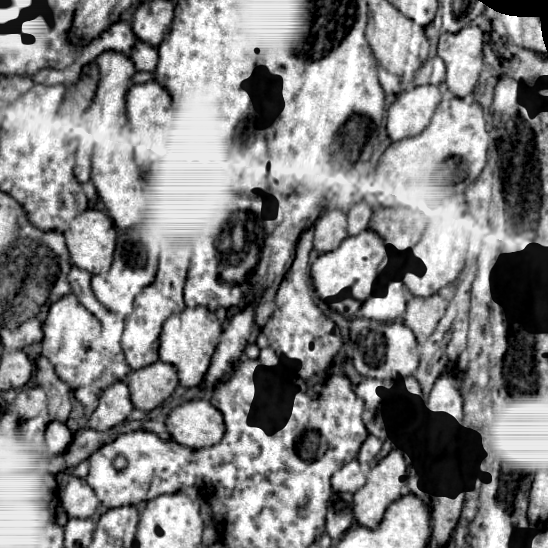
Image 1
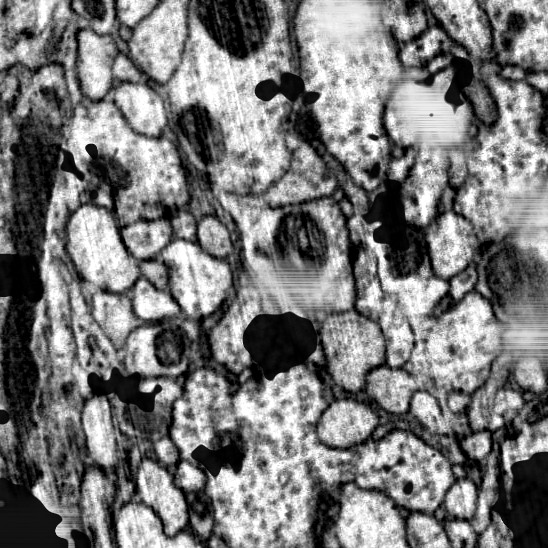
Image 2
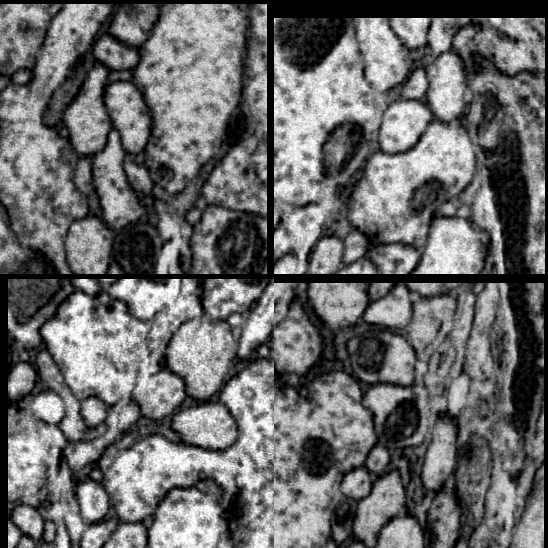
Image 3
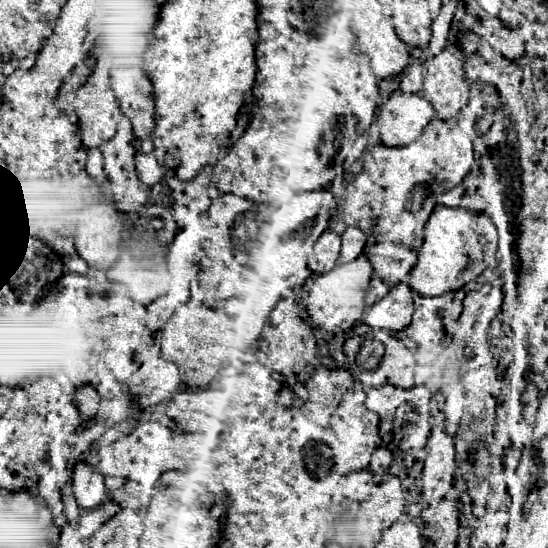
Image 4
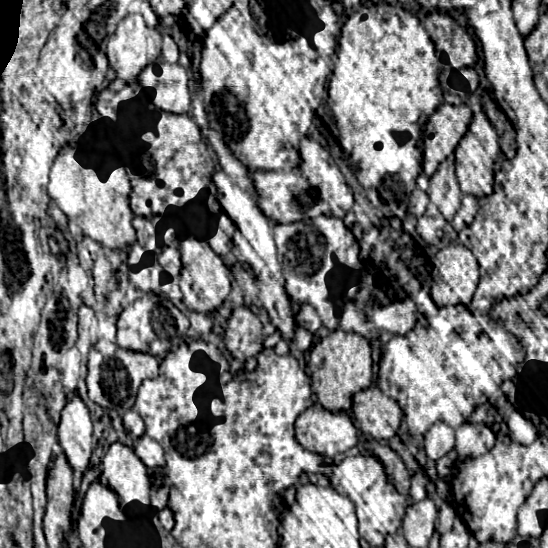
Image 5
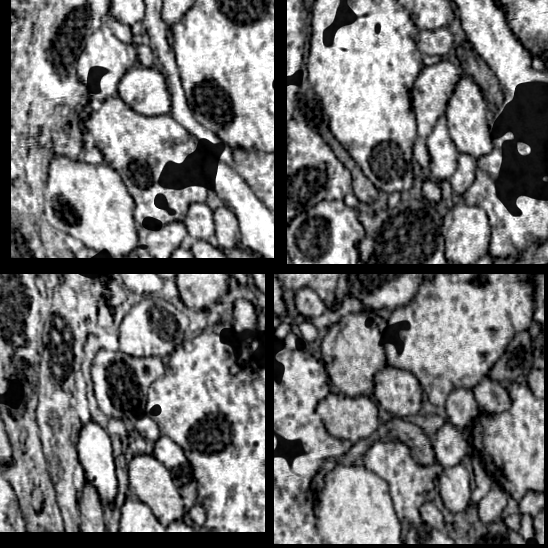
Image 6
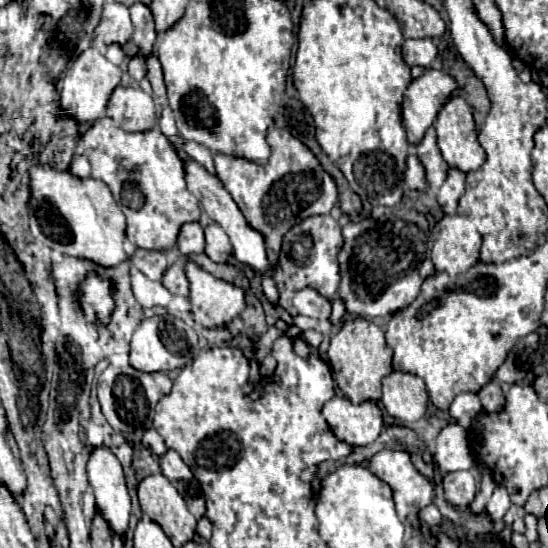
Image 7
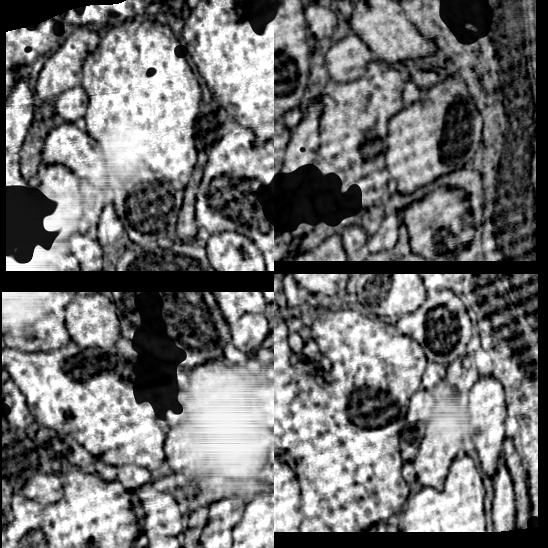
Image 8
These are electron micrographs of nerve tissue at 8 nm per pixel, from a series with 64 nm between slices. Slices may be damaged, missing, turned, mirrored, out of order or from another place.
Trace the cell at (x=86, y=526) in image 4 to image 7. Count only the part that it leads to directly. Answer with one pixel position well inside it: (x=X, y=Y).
(x=431, y=515)

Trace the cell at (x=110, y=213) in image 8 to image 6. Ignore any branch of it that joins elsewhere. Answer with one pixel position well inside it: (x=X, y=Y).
(x=421, y=155)

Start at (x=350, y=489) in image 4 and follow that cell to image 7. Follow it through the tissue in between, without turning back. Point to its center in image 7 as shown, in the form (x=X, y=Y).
(x=172, y=466)

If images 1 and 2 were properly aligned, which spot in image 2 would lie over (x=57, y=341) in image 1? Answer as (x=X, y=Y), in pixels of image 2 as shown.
(x=483, y=343)

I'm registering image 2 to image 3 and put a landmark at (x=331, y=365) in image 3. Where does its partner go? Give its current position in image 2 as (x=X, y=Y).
(x=211, y=356)

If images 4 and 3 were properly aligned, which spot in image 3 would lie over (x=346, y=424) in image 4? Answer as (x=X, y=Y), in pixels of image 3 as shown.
(x=345, y=422)

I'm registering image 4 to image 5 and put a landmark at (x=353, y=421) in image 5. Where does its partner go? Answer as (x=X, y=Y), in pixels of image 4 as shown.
(x=174, y=394)

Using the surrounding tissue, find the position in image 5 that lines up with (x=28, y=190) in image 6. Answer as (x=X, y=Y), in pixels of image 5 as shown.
(x=32, y=163)

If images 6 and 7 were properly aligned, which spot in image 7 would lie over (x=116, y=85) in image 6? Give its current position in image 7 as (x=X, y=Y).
(x=105, y=101)

